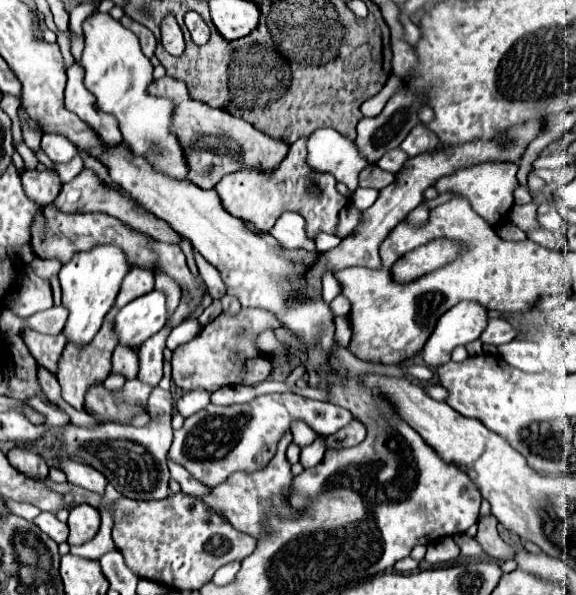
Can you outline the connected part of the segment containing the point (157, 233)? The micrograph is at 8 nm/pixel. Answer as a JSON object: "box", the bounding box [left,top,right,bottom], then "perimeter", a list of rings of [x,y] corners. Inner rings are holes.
{"box":[54,167,182,245],"perimeter":[[[86,167],[82,169],[82,173],[78,177],[74,177],[70,183],[66,183],[62,187],[62,191],[56,197],[54,205],[60,211],[66,211],[66,213],[86,213],[86,211],[102,211],[102,213],[108,213],[108,215],[112,215],[116,219],[122,219],[132,229],[136,229],[136,231],[140,231],[144,235],[150,235],[152,239],[162,241],[162,243],[180,245],[180,241],[182,241],[182,235],[176,233],[176,231],[172,231],[172,227],[168,227],[168,223],[164,223],[158,217],[154,217],[152,213],[148,213],[136,201],[124,199],[124,195],[120,195],[120,191],[112,191],[112,187],[104,187],[104,183],[100,183],[100,179],[96,179],[96,175],[92,175],[92,171],[86,171]]]}

